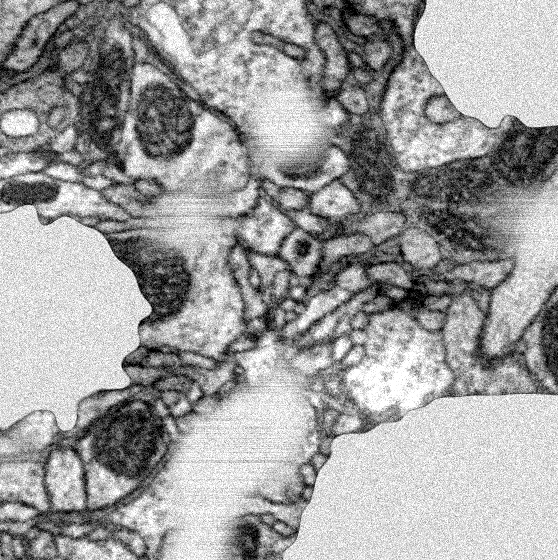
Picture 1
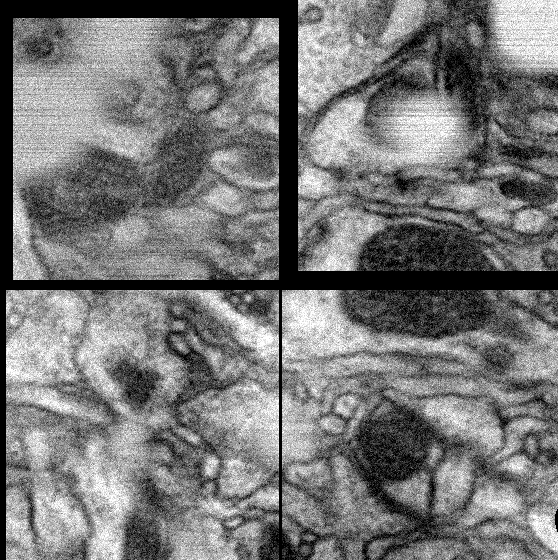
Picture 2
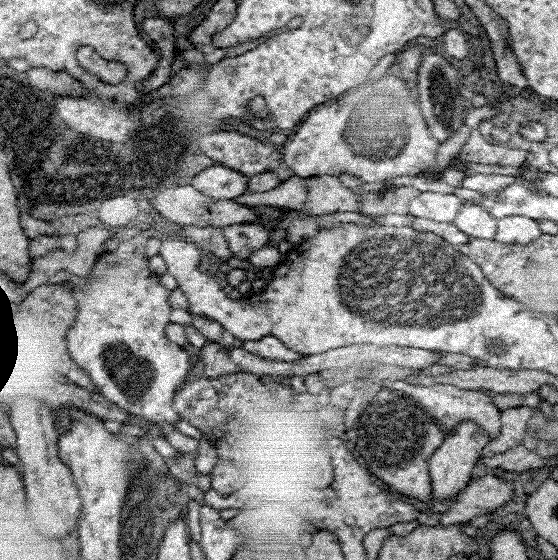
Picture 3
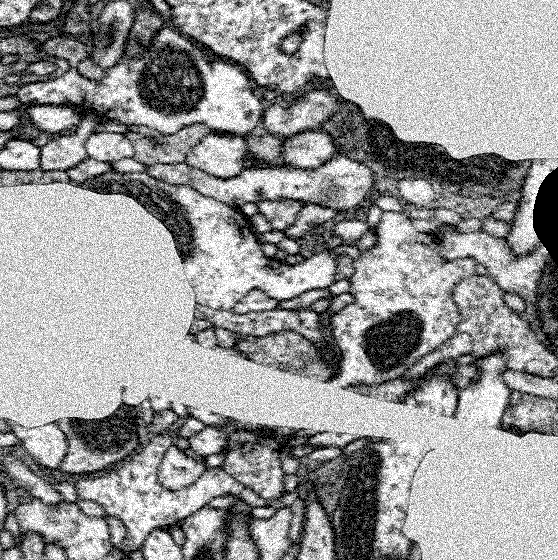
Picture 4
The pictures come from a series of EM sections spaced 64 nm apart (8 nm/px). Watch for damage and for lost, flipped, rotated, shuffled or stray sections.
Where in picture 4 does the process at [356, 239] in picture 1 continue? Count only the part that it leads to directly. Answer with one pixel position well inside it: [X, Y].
[310, 215]

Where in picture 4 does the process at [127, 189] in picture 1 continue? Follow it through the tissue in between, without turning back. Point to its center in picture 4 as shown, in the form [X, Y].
[174, 148]

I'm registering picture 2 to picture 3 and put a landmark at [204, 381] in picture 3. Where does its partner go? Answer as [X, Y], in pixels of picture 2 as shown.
[209, 391]

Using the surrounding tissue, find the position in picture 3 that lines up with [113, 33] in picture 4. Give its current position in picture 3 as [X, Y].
[438, 92]

